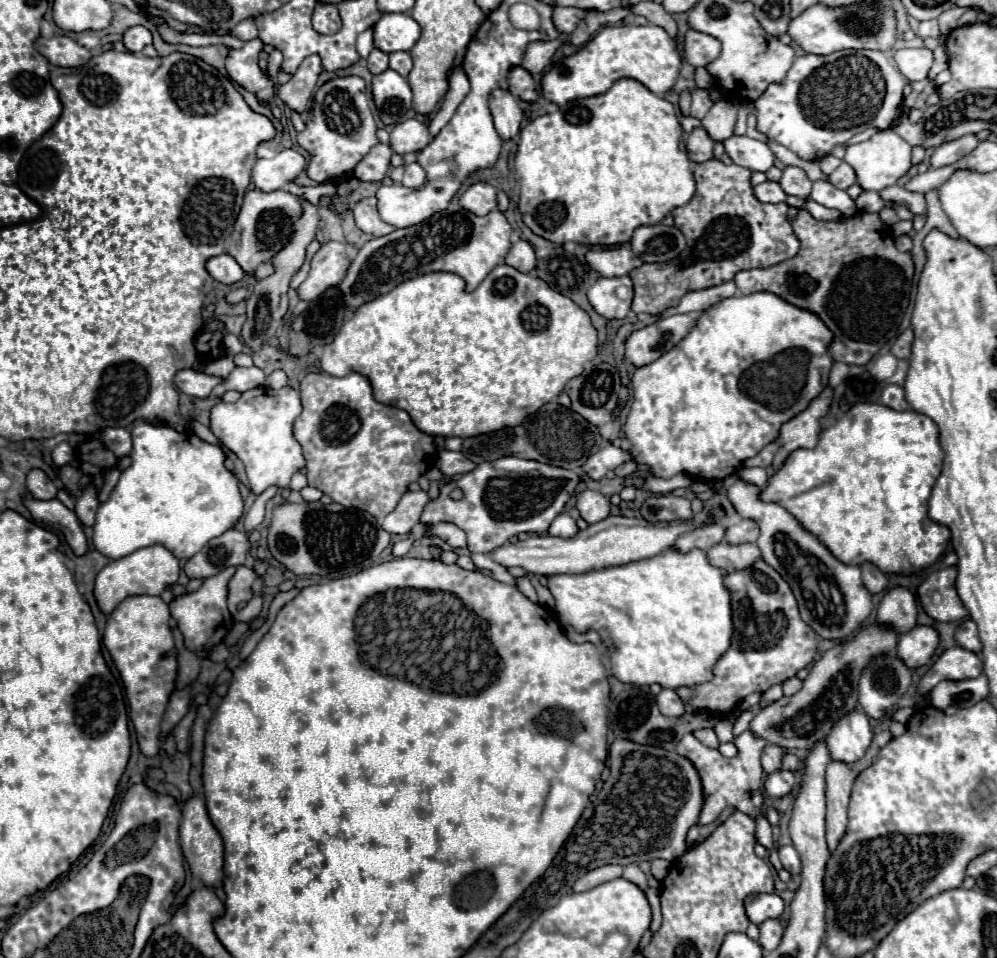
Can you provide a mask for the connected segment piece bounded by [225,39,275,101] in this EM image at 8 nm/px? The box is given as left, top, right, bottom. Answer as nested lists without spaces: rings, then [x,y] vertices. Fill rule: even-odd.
[[[259,39],[245,41],[239,49],[229,49],[225,67],[233,81],[237,81],[247,91],[255,93],[261,101],[267,101],[275,95],[273,81],[259,69],[259,51],[263,49],[263,43]]]

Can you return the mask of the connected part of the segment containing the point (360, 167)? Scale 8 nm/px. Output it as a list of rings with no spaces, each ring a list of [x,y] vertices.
[[[377,143],[367,157],[363,157],[357,163],[357,179],[361,181],[381,181],[387,171],[389,171],[389,161],[391,161],[391,147],[385,143]]]

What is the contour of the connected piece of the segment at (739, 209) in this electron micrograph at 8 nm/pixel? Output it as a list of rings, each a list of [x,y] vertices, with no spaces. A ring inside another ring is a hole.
[[[711,159],[705,163],[695,165],[695,181],[697,191],[693,199],[671,211],[675,219],[675,227],[687,237],[687,249],[679,253],[679,257],[663,263],[645,263],[629,273],[633,287],[635,287],[635,299],[633,299],[633,311],[635,313],[663,313],[669,307],[675,307],[681,297],[689,291],[707,289],[713,285],[721,285],[725,281],[731,281],[739,271],[743,269],[755,269],[755,267],[771,267],[785,259],[791,259],[799,251],[799,239],[795,237],[791,223],[787,219],[789,205],[787,203],[761,203],[753,195],[751,185],[751,171],[743,169],[739,165],[725,165],[719,159]]]

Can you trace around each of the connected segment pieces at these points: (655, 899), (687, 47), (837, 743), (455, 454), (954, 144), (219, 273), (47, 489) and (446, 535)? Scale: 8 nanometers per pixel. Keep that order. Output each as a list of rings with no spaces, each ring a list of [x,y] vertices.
[[[647,889],[647,899],[649,905],[653,909],[653,923],[651,923],[651,931],[655,933],[661,925],[661,905],[659,905],[659,889]]]
[[[689,29],[685,33],[685,43],[683,43],[683,55],[693,67],[707,67],[711,61],[719,57],[721,43],[701,31]]]
[[[853,709],[851,713],[845,713],[839,721],[835,721],[827,737],[831,759],[843,763],[853,763],[861,759],[871,743],[871,737],[873,733],[869,717],[863,711]]]
[[[441,451],[439,459],[437,459],[437,467],[445,475],[453,477],[453,475],[461,475],[461,473],[475,469],[475,463],[467,461],[467,457],[463,457],[463,453],[459,453],[459,451]]]
[[[963,135],[959,139],[955,139],[955,141],[949,141],[949,143],[939,145],[933,151],[931,167],[945,167],[945,165],[957,163],[961,157],[969,155],[977,147],[977,143],[979,143],[977,135]]]
[[[221,253],[219,257],[211,257],[207,261],[207,271],[211,273],[213,279],[217,279],[221,283],[235,283],[235,281],[243,279],[243,275],[245,275],[241,265],[229,253]]]
[[[31,469],[27,473],[27,489],[35,499],[55,499],[57,487],[41,469]]]
[[[445,521],[437,523],[435,527],[431,527],[431,535],[441,537],[441,539],[443,539],[443,541],[447,541],[447,543],[449,543],[453,549],[463,549],[463,547],[467,545],[463,529],[459,529],[457,525],[445,523]]]

